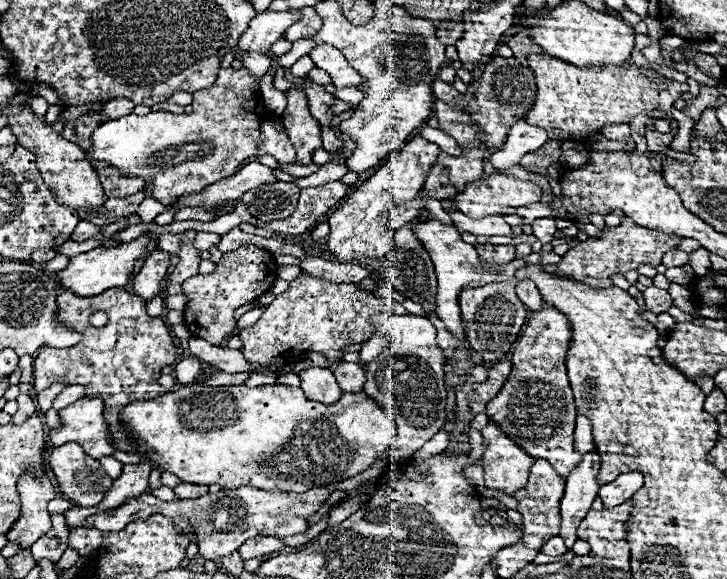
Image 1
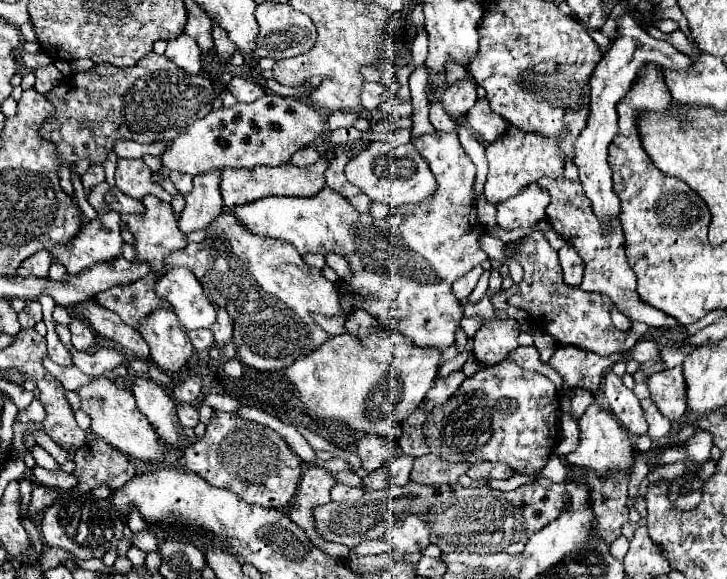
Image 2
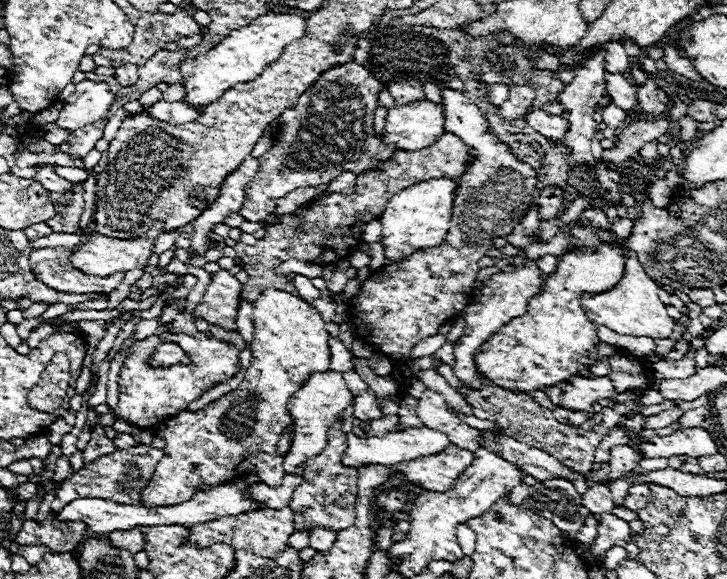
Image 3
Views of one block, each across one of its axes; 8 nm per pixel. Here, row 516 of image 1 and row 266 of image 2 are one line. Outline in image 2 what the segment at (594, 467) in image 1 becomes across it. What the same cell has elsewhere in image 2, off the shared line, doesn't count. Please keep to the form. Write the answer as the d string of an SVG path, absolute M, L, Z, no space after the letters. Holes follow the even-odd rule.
M566 244L566 246L560 248L558 254L560 254L560 266L564 270L564 284L580 286L582 274L584 274L584 266L582 266L582 258L574 250L574 246Z

